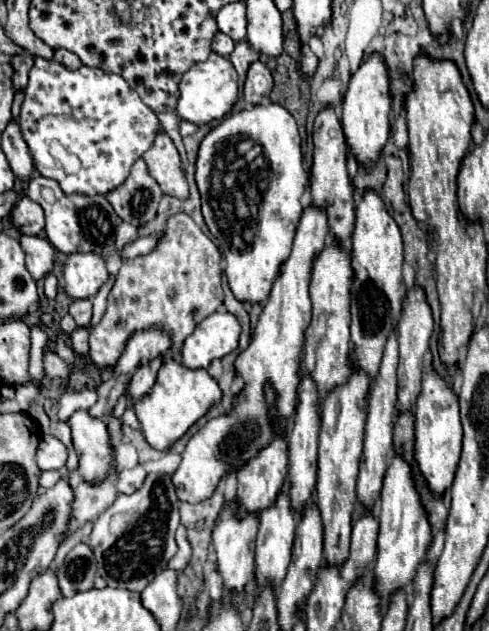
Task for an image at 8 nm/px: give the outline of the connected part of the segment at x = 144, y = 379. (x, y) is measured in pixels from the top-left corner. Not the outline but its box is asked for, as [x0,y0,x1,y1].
[130,354,162,400]

